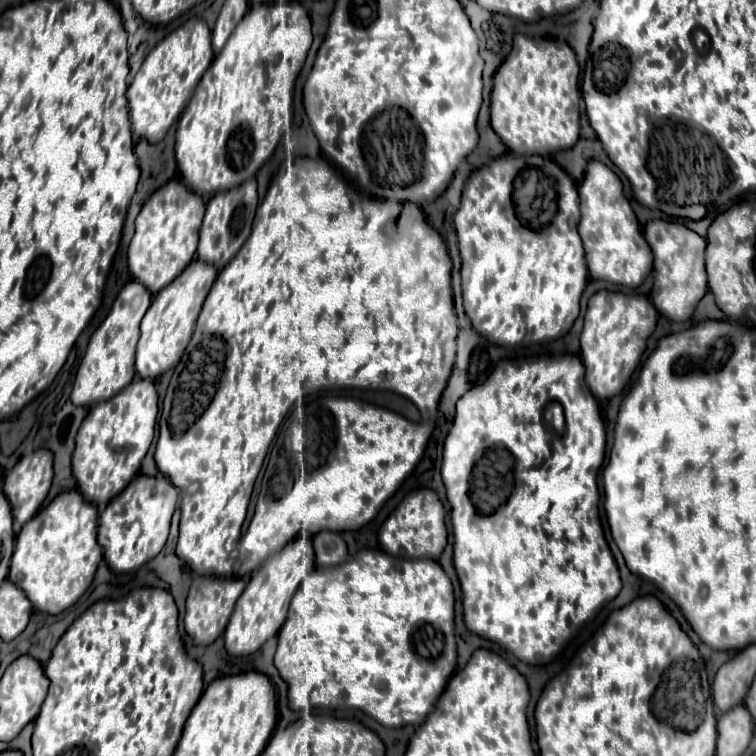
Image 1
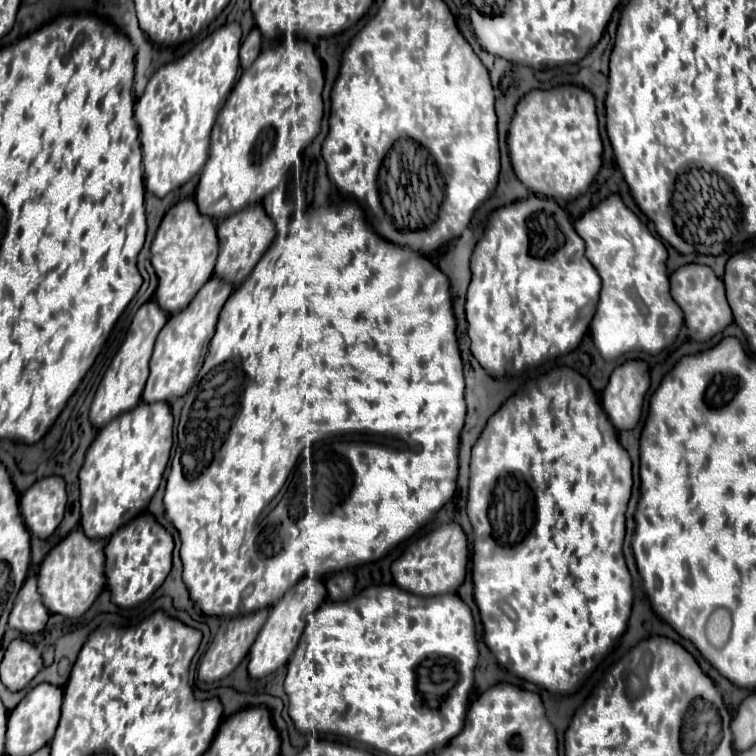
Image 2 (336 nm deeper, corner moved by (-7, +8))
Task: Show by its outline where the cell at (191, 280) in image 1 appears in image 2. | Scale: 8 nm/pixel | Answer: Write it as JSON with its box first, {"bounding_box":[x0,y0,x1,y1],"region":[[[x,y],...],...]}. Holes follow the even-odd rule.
{"bounding_box":[143,275,233,401],"region":[[[213,275],[197,291],[197,295],[191,299],[191,303],[185,309],[169,315],[165,327],[159,331],[159,335],[155,339],[153,355],[149,361],[151,373],[149,373],[145,391],[143,391],[143,401],[169,401],[171,397],[181,397],[187,393],[187,389],[195,381],[195,375],[201,369],[199,363],[201,363],[203,353],[215,333],[219,311],[225,305],[231,291],[233,291],[231,283]]]}

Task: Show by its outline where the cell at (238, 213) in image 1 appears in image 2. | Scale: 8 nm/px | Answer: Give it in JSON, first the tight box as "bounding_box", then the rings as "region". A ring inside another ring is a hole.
{"bounding_box":[215,203,275,287],"region":[[[255,203],[219,221],[217,237],[219,237],[219,257],[215,265],[215,275],[223,277],[223,281],[231,283],[233,287],[239,287],[245,281],[245,277],[251,273],[251,269],[257,265],[261,255],[267,251],[267,247],[271,245],[275,237],[275,225],[273,219],[265,213],[263,205]]]}

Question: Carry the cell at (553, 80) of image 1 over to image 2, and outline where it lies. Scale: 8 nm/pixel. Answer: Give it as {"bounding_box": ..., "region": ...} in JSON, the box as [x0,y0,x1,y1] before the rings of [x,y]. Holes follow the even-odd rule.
{"bounding_box":[507,85,603,199],"region":[[[579,85],[529,91],[515,107],[507,147],[515,175],[531,193],[555,199],[583,195],[599,173],[603,155],[593,93]]]}

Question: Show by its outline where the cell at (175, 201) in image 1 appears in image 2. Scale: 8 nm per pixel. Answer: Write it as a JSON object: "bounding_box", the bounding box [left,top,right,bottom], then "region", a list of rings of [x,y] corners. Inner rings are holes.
{"bounding_box":[151,199,217,313],"region":[[[193,199],[175,203],[163,217],[157,235],[151,243],[151,265],[159,279],[155,299],[165,313],[177,313],[187,307],[187,301],[199,291],[199,287],[213,275],[217,261],[217,233],[215,221],[199,211]]]}

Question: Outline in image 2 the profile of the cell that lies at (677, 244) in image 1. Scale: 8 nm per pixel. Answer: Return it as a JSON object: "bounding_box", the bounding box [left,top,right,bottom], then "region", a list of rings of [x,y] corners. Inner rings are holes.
{"bounding_box":[669,263,733,341],"region":[[[687,263],[687,265],[681,265],[675,273],[671,273],[669,281],[671,281],[671,295],[675,297],[677,305],[683,309],[687,335],[693,341],[707,341],[733,321],[731,309],[725,299],[723,281],[715,275],[711,267],[701,263]]]}

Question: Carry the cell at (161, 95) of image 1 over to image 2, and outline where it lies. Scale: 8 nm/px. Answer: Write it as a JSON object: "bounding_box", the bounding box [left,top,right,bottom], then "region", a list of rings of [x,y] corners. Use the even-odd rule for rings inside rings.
{"bounding_box":[135,23,239,197],"region":[[[227,23],[199,41],[189,53],[159,67],[151,75],[145,93],[135,103],[135,119],[139,123],[143,151],[145,187],[149,193],[165,197],[169,191],[187,183],[203,169],[217,111],[235,85],[239,45],[239,23]]]}

